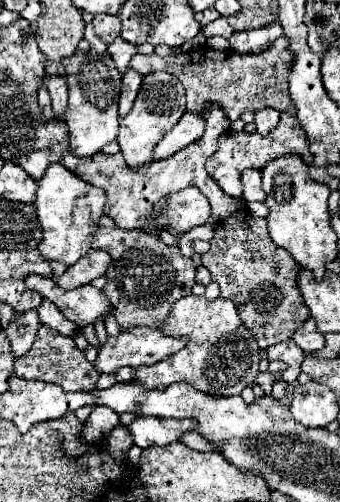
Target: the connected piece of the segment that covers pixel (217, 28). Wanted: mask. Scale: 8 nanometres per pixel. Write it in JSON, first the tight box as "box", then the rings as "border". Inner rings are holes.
{"box":[202,16,234,38],"border":[[[220,16],[218,20],[214,20],[214,22],[210,22],[206,28],[202,28],[202,32],[204,32],[204,36],[224,36],[224,38],[230,38],[232,34],[234,34],[234,30],[230,28],[230,24],[226,22],[226,18],[224,16]]]}

